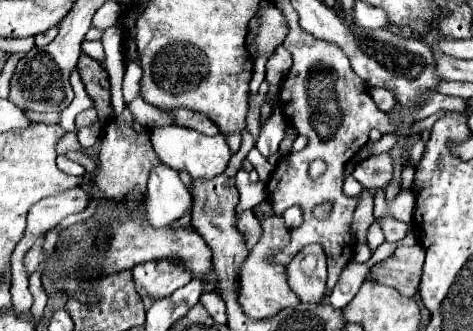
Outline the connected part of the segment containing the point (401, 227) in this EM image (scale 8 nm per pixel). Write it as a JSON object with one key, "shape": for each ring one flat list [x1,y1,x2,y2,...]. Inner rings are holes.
{"shape":[[386,215,386,217,378,217,376,221,380,223,380,227,382,227,384,237,386,237,386,241,388,241,388,243,402,241,402,239,404,239,404,235,406,235,406,231,408,231,408,227,410,227,408,223,398,221,398,219,390,217,390,215]]}

